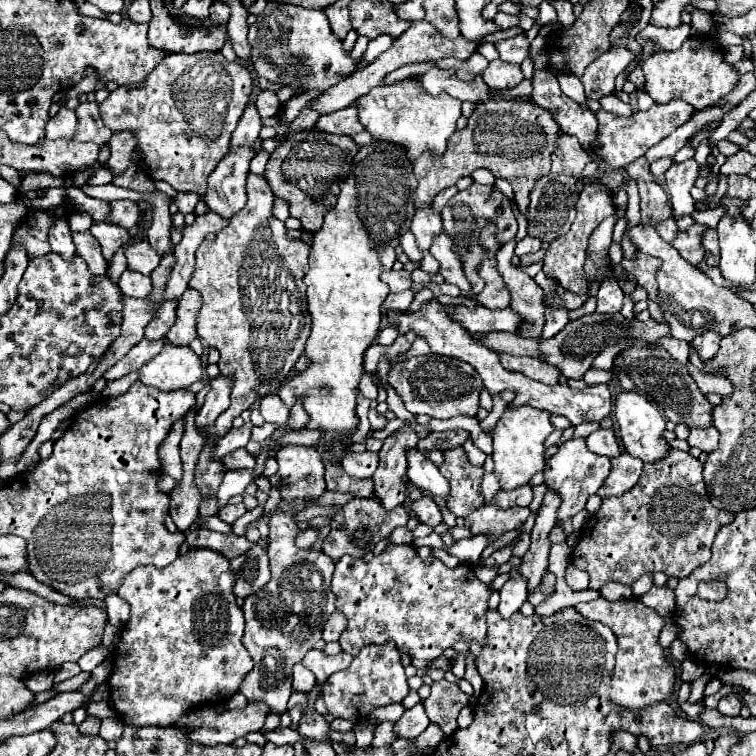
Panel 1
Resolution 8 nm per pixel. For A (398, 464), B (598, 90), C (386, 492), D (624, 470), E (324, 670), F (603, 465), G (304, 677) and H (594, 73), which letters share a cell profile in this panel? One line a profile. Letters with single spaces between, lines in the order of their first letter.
A C
B H
D
E
F
G

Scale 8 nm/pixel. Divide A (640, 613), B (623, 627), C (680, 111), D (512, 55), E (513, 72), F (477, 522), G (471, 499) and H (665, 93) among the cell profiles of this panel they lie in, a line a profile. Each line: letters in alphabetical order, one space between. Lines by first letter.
A B
C
D
E
F
G
H

